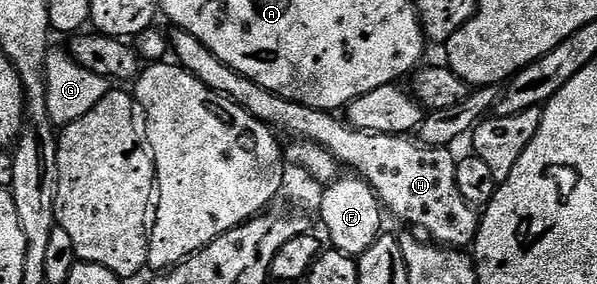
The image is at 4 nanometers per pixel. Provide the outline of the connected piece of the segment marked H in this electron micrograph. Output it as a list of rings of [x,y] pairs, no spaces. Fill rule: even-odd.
[[[174,26],[169,29],[168,48],[173,59],[197,80],[204,82],[204,86],[216,94],[227,96],[257,120],[263,120],[279,133],[295,132],[295,137],[324,146],[324,150],[337,158],[339,165],[346,167],[347,164],[350,167],[347,169],[369,182],[370,189],[377,194],[389,215],[391,212],[423,228],[427,232],[425,235],[435,244],[459,250],[469,249],[473,245],[474,237],[478,234],[480,212],[468,202],[468,198],[464,198],[464,194],[460,194],[460,186],[456,186],[458,160],[450,153],[449,147],[425,144],[422,139],[410,134],[393,136],[360,130],[346,123],[341,115],[277,96],[275,92],[264,90],[264,86],[252,82],[252,78],[232,70],[232,66],[220,62],[220,58],[216,58],[216,54],[212,54],[212,50],[208,50],[208,46],[196,38],[196,34],[188,34],[188,30],[183,28]]]

